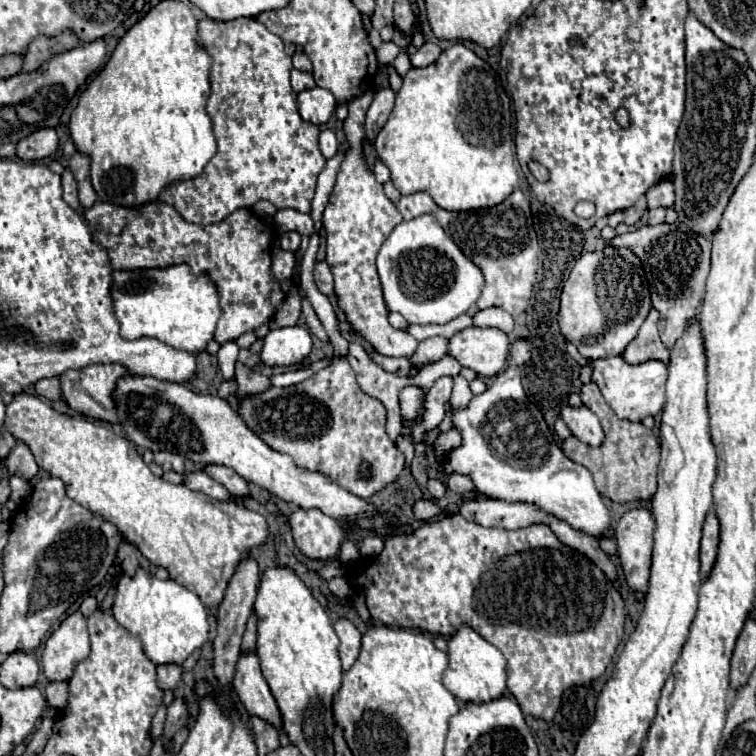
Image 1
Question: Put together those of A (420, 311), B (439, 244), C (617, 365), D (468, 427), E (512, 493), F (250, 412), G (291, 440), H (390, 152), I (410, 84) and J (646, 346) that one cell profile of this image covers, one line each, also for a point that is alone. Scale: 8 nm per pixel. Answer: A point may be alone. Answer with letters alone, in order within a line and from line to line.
A B
C
D E
F G
H I
J

